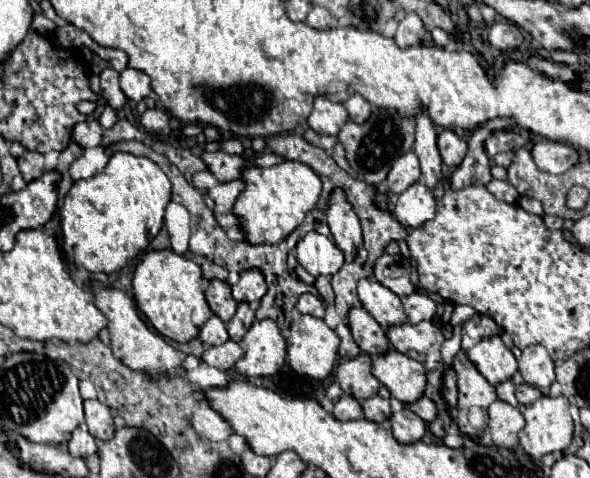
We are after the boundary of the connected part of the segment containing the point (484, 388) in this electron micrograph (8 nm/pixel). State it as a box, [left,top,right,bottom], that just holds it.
[452,350,496,438]

